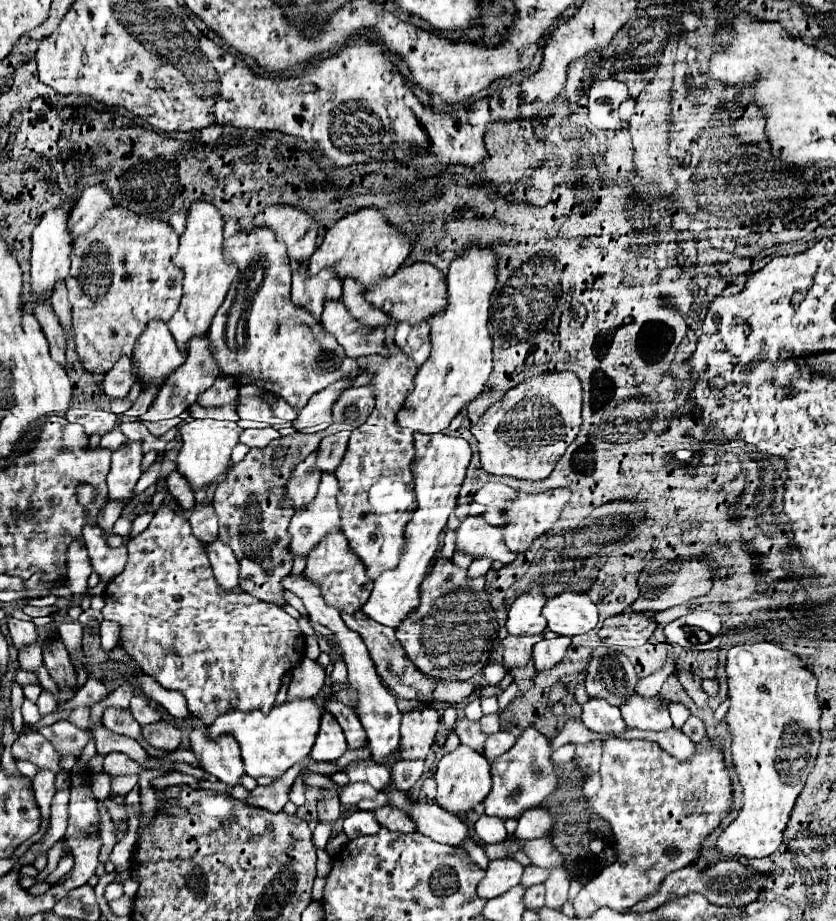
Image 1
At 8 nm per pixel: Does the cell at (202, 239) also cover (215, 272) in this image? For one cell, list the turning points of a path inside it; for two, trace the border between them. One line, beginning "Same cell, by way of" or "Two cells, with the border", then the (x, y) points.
Same cell, by way of (208, 255)

